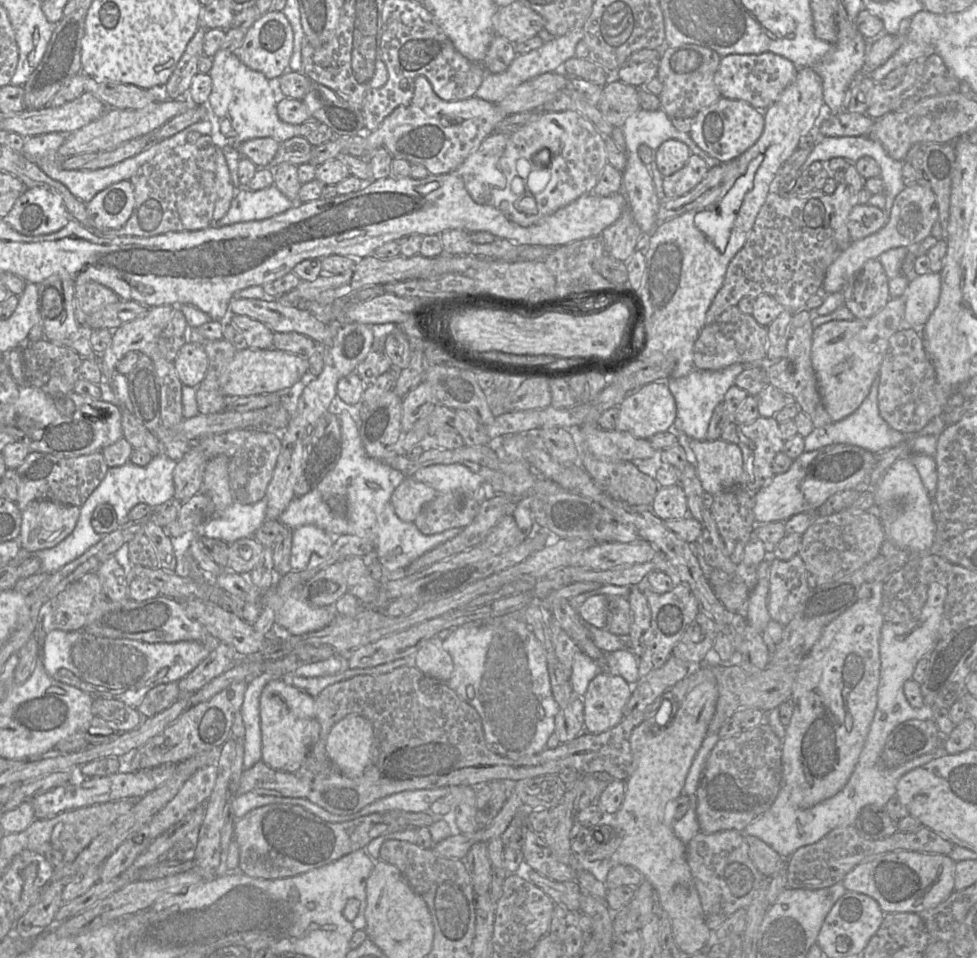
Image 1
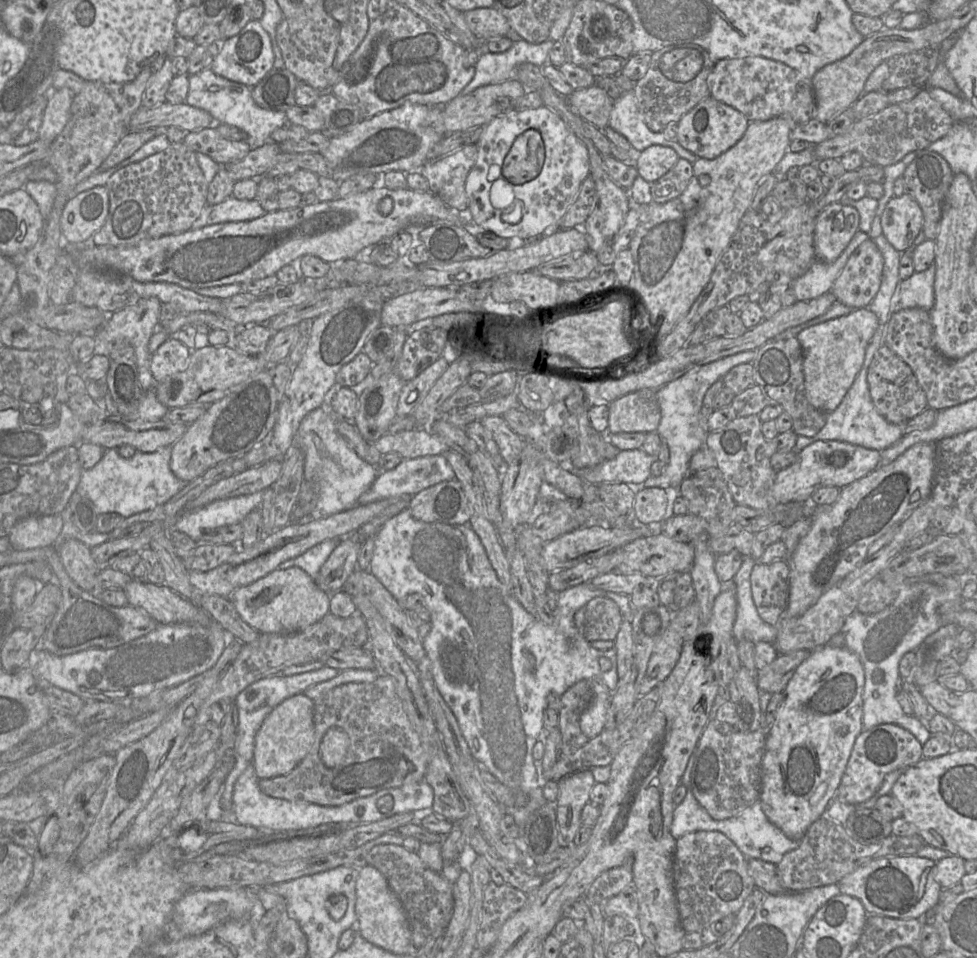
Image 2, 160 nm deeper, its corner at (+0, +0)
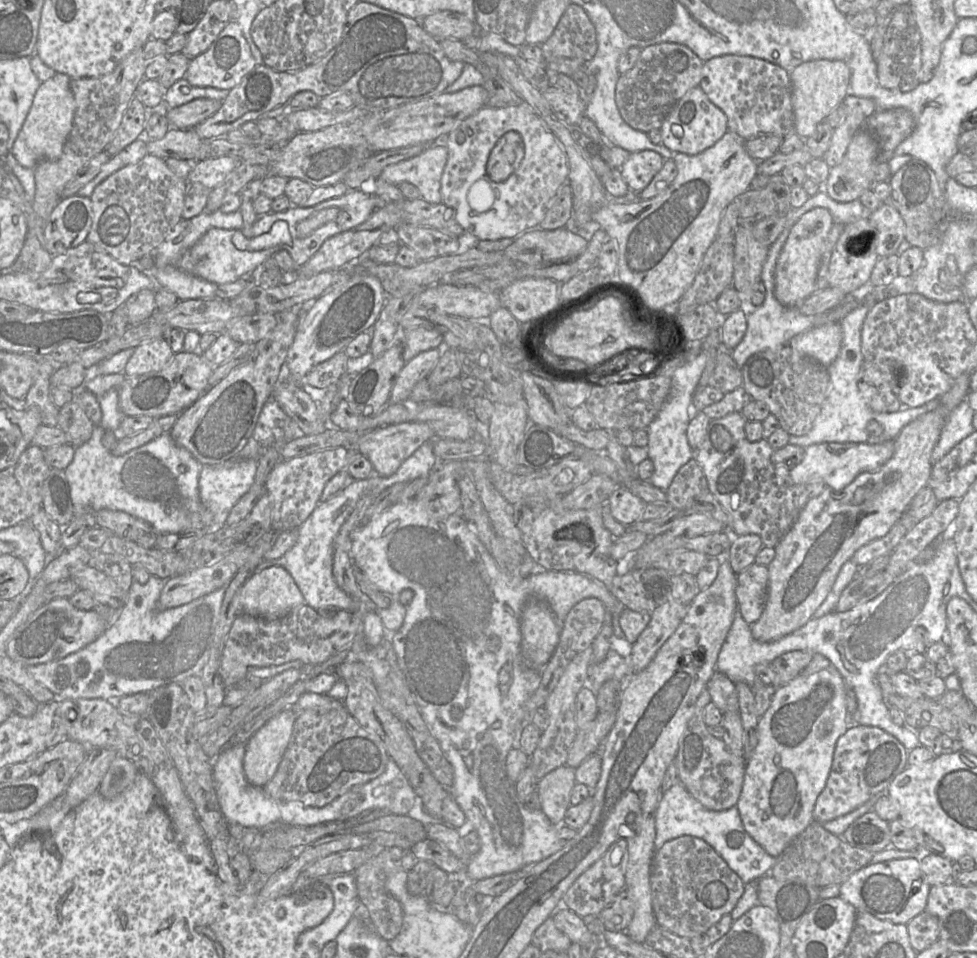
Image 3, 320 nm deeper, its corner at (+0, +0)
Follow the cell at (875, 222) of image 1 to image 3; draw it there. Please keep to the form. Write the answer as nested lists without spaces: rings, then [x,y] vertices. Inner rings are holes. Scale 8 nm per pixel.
[[[814,208],[802,215],[790,229],[774,273],[774,296],[783,306],[797,307],[819,289],[817,273],[833,223],[827,209]]]

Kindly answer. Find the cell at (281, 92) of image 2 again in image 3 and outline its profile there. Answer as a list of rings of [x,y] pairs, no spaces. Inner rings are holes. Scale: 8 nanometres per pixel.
[[[359,1],[347,11],[346,25],[339,43],[325,57],[302,69],[278,72],[265,65],[256,65],[241,82],[228,91],[219,110],[194,127],[204,140],[224,137],[249,121],[255,121],[268,111],[285,104],[301,91],[312,91],[319,98],[341,91],[349,94],[355,104],[366,111],[388,110],[407,103],[418,102],[445,92],[461,75],[464,65],[449,59],[440,42],[428,34],[420,20]]]

